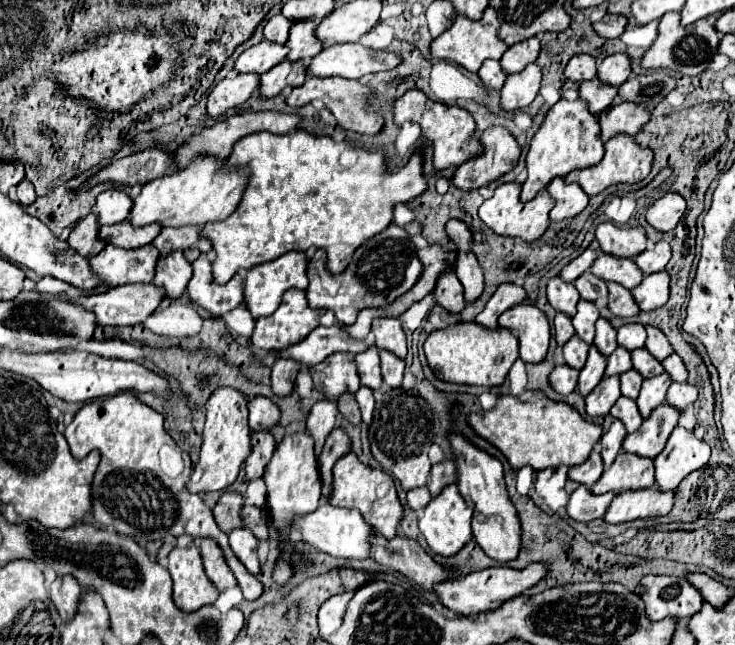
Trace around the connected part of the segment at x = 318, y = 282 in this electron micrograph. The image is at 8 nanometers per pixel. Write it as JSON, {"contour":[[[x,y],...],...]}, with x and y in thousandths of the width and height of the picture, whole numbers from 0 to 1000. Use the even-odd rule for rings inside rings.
{"contour":[[[532,346],[521,361],[510,364],[497,380],[491,380],[480,392],[472,417],[461,426],[448,423],[445,395],[442,395],[442,389],[434,386],[418,414],[420,445],[415,454],[418,454],[418,467],[423,476],[448,479],[456,485],[456,491],[464,504],[480,504],[486,495],[486,485],[491,479],[535,470],[540,460],[554,454],[567,439],[573,420],[576,420],[576,411],[567,398],[565,380],[559,377],[554,358],[548,352]]]}

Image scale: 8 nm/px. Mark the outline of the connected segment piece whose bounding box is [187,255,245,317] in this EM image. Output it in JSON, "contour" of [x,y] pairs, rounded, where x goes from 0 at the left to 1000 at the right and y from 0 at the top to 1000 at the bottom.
{"contour":[[[273,395],[263,405],[263,429],[254,442],[254,454],[265,473],[282,479],[290,491],[301,491],[331,470],[333,423],[322,423],[309,442],[298,442],[290,433],[284,402],[284,395]]]}

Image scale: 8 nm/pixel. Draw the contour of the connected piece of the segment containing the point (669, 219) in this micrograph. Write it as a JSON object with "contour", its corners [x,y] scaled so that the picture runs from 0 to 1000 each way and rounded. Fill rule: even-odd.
{"contour":[[[907,299],[883,321],[878,340],[888,355],[905,361],[918,355],[929,330],[932,330],[932,309],[921,299]]]}

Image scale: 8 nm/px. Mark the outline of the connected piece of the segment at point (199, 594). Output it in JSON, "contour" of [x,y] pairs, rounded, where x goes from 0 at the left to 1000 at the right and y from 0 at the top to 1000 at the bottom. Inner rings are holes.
{"contour":[[[238,848],[227,870],[227,882],[235,895],[235,929],[244,944],[268,947],[276,938],[293,935],[298,916],[282,898],[268,848]]]}

